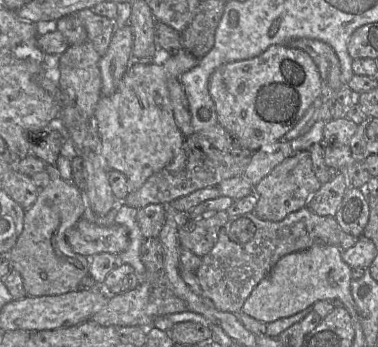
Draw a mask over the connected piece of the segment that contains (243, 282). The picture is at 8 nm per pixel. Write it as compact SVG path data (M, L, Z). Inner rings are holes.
M307 207L278 222L265 221L254 213L230 216L212 250L201 258L196 277L203 293L218 310L239 313L252 290L280 258L316 244L339 246L346 236L334 217L320 216Z

